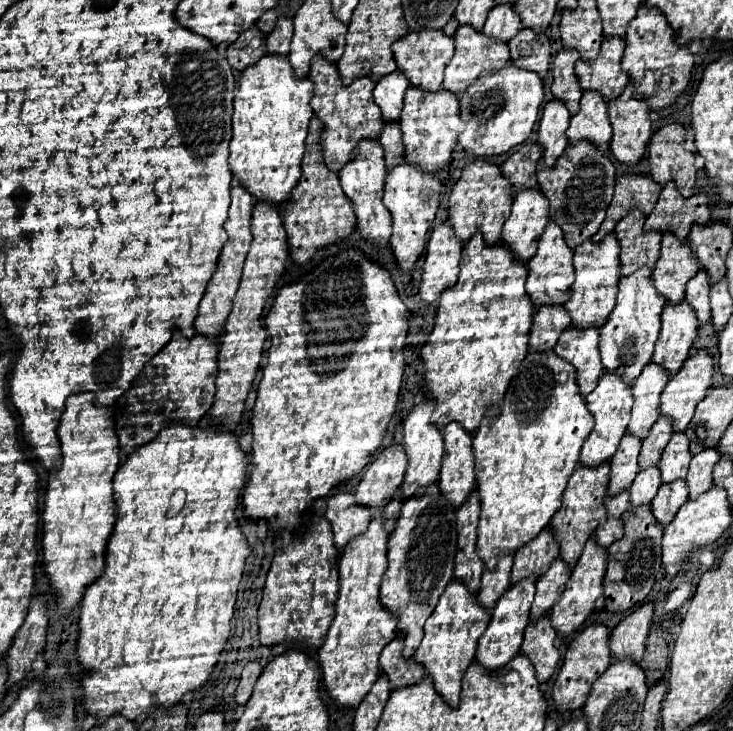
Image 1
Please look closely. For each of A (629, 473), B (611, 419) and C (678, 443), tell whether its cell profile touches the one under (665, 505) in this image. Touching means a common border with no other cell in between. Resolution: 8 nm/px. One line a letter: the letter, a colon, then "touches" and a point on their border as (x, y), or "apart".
A: apart
B: apart
C: touches (673, 480)

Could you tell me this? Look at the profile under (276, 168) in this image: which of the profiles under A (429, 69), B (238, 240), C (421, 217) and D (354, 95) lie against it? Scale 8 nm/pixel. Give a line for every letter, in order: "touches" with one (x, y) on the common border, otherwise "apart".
A: apart
B: touches (245, 189)
C: apart
D: touches (312, 95)

